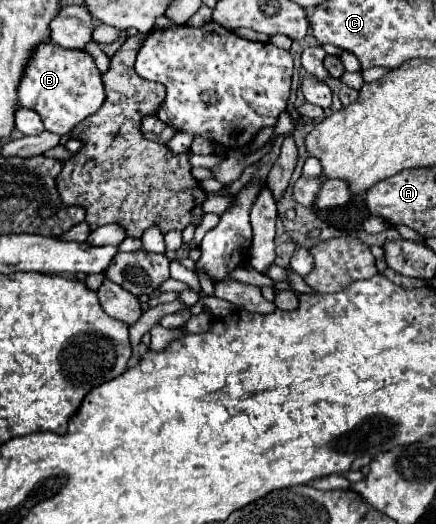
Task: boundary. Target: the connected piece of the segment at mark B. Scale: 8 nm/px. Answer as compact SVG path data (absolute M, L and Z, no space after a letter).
M43 43L35 49L29 63L19 85L19 107L33 107L47 131L67 135L77 123L101 107L105 99L101 73L87 51L67 51L55 43Z

